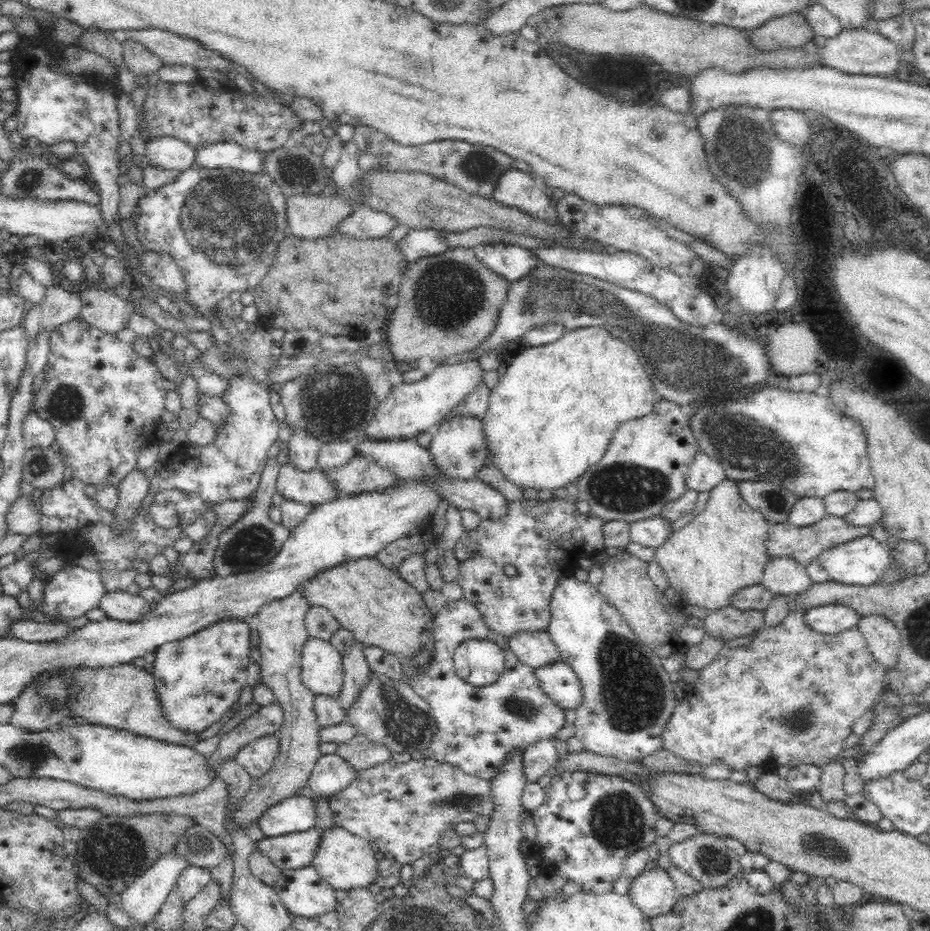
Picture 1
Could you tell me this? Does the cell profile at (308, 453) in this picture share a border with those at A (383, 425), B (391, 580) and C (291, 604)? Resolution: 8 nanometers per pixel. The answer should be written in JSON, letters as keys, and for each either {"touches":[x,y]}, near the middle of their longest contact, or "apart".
{"A":"apart","B":"apart","C":"apart"}

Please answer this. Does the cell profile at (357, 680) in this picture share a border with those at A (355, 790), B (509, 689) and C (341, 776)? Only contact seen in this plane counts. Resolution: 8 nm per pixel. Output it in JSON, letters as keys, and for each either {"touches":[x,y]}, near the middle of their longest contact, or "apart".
{"A":"apart","B":{"touches":[365,659]},"C":"apart"}

